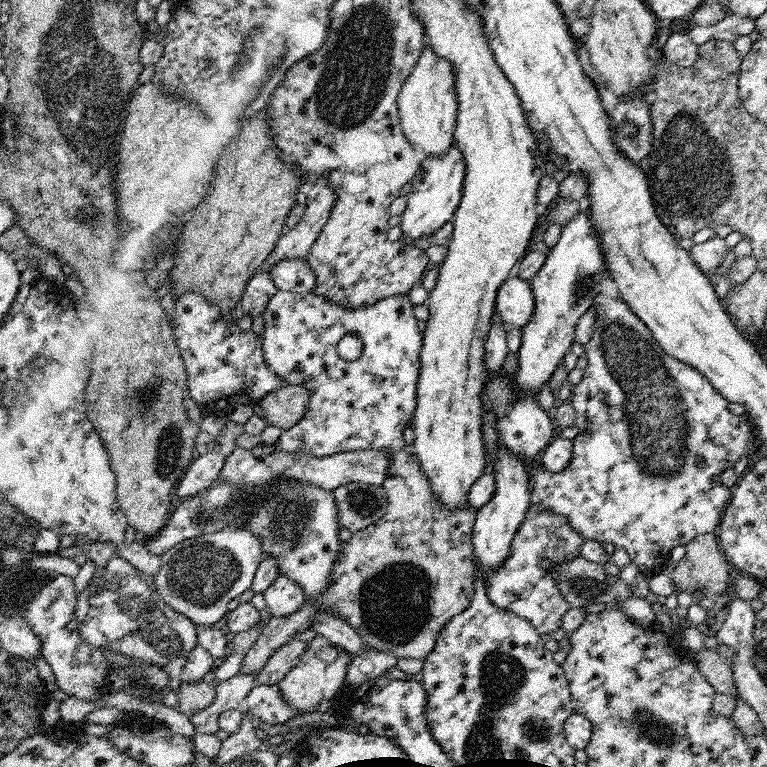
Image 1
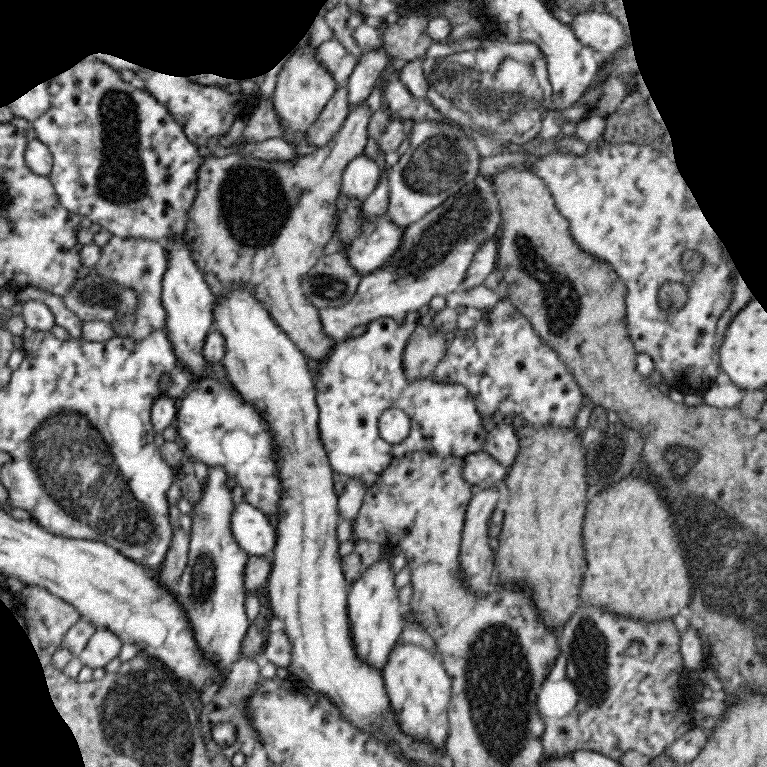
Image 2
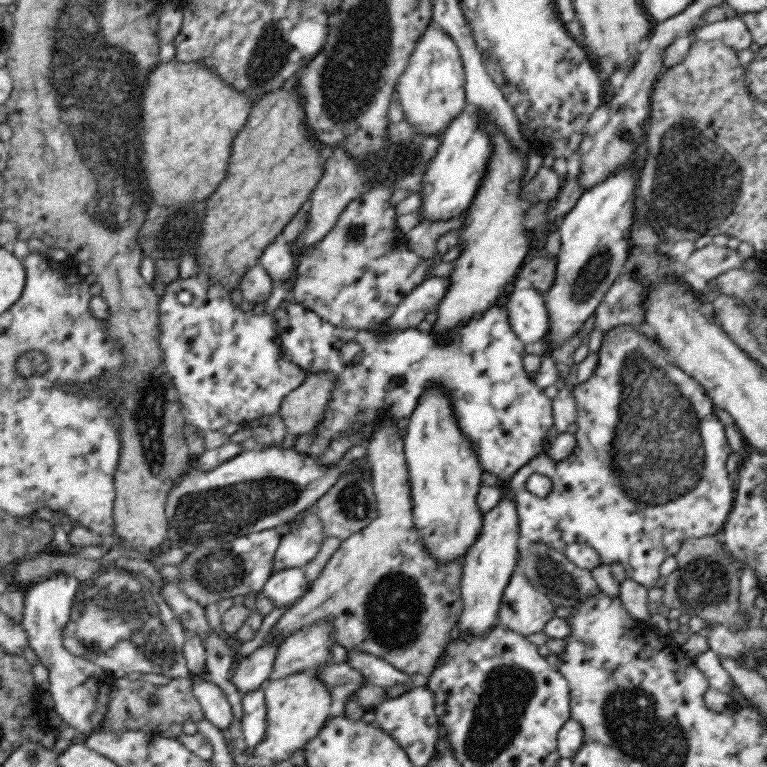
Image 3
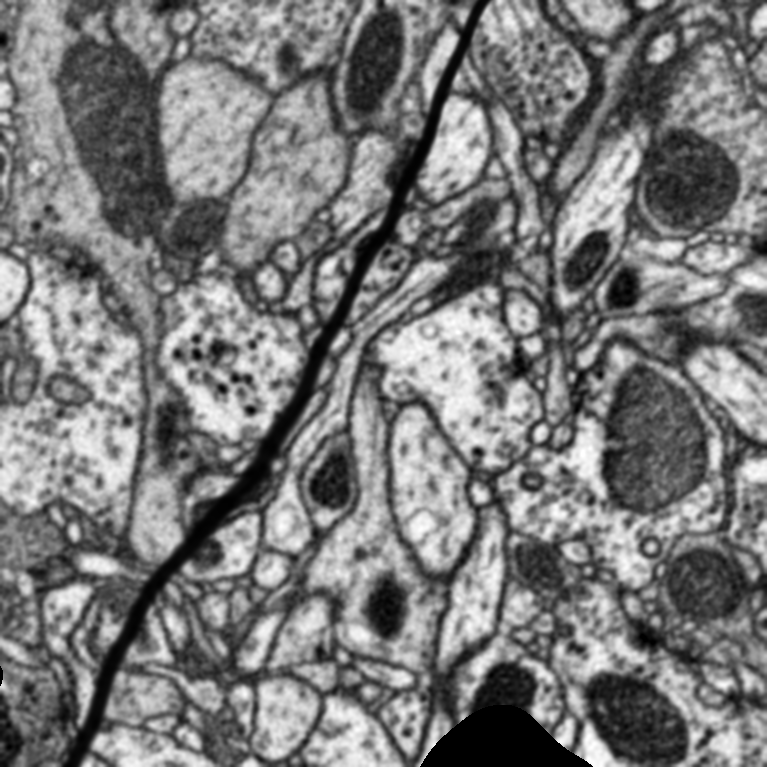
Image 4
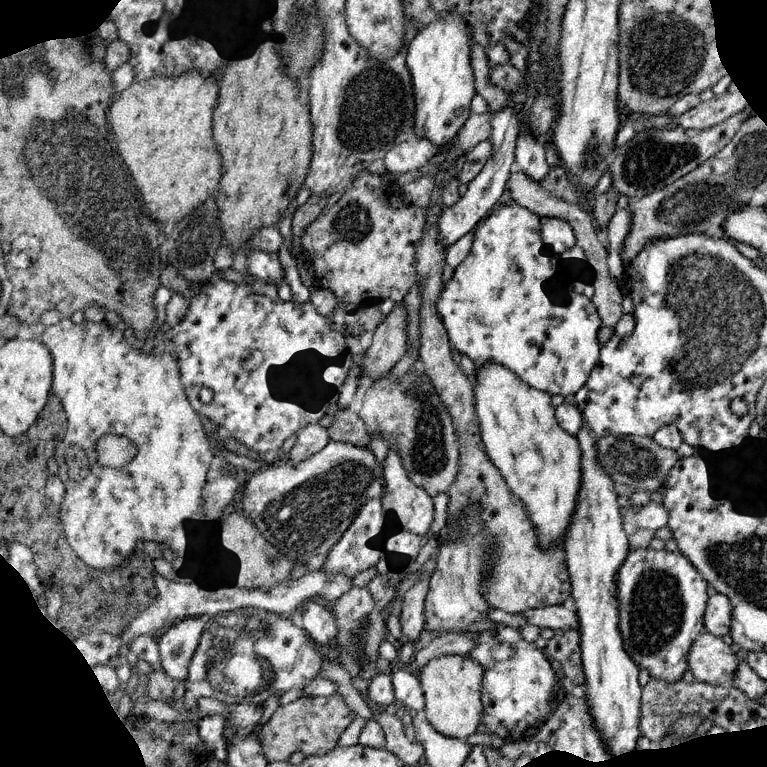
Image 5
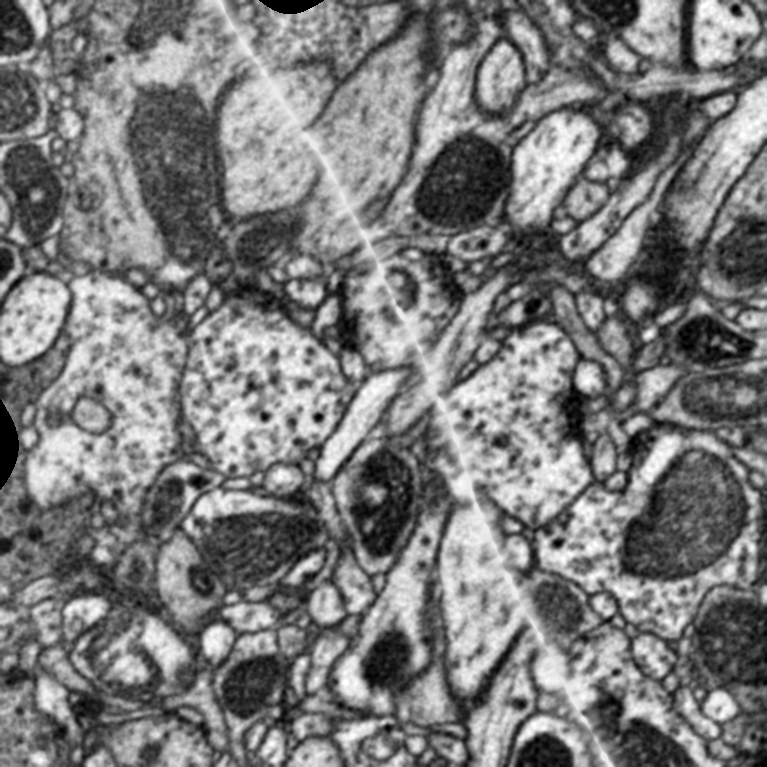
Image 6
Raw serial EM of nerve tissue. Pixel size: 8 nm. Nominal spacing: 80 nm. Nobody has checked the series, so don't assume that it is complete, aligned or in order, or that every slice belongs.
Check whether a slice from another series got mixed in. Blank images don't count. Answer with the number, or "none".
none

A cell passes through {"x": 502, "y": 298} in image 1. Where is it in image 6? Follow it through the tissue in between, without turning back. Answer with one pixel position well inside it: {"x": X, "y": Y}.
{"x": 588, "y": 378}

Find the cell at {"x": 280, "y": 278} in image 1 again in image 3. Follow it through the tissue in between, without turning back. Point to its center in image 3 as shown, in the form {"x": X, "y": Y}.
{"x": 277, "y": 261}

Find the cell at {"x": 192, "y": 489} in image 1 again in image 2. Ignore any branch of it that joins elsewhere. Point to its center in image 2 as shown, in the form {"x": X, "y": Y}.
{"x": 480, "y": 266}

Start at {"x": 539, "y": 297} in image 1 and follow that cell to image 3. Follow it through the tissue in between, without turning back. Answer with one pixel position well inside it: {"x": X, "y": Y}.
{"x": 596, "y": 237}

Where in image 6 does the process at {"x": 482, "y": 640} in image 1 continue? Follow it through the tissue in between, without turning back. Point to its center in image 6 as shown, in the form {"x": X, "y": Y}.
{"x": 548, "y": 761}

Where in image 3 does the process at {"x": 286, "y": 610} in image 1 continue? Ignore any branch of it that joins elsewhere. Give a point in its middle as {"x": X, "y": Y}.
{"x": 286, "y": 587}

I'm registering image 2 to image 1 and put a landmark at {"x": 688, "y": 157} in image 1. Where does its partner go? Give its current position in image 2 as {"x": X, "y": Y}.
{"x": 159, "y": 731}

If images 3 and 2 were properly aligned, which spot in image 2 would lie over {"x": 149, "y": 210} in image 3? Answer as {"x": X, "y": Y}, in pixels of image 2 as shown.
{"x": 633, "y": 479}

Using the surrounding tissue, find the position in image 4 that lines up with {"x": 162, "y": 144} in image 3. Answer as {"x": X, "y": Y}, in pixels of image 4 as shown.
{"x": 170, "y": 148}

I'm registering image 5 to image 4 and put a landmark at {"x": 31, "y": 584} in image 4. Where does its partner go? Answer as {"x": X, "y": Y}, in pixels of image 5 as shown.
{"x": 144, "y": 641}

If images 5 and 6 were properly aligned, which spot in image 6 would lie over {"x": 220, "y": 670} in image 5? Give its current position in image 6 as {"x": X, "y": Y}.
{"x": 108, "y": 659}

